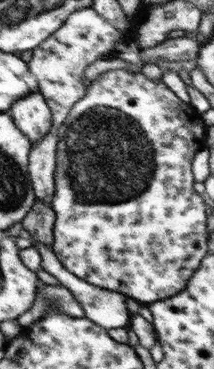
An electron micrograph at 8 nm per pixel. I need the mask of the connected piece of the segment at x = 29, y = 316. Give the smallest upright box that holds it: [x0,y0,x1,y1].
[16,284,85,328]

